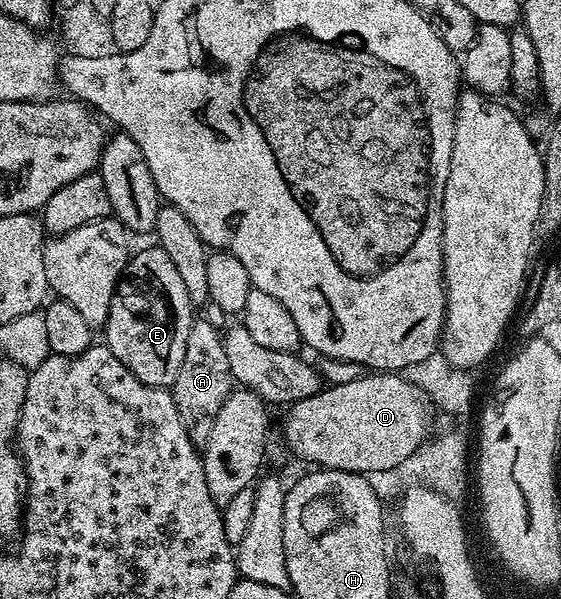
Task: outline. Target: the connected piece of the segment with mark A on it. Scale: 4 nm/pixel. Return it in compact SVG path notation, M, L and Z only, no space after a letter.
M191 321L188 344L184 348L184 364L180 364L180 376L176 376L172 387L176 412L180 412L180 424L184 424L184 432L188 432L192 444L199 448L205 447L208 436L212 436L216 415L235 385L228 368L228 355L224 353L222 336L223 331L208 322Z

